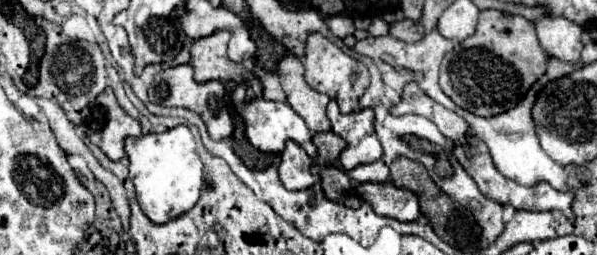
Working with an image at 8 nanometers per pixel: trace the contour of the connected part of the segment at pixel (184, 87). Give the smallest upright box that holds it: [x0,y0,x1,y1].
[149,64,233,140]

